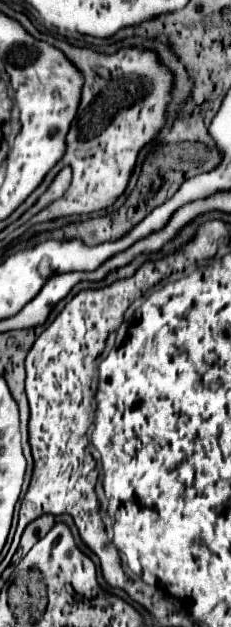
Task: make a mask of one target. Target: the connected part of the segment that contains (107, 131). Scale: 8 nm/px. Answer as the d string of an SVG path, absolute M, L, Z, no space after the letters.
M53 40L57 48L65 52L65 56L83 72L85 86L83 86L83 100L77 112L77 118L71 124L71 130L67 134L67 154L63 158L63 164L69 164L73 168L73 182L67 194L47 206L39 214L39 222L57 220L63 216L79 216L79 214L91 214L108 209L117 202L117 198L124 193L129 184L129 178L133 174L133 168L137 164L139 150L153 142L161 128L165 126L165 110L171 102L171 90L173 90L173 72L169 72L157 52L147 48L121 48L113 54L99 54L89 48L77 48L63 40Z

